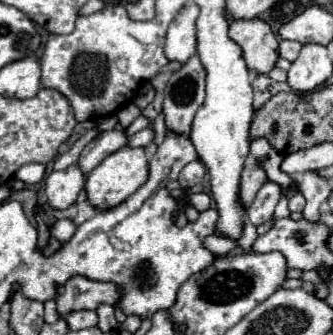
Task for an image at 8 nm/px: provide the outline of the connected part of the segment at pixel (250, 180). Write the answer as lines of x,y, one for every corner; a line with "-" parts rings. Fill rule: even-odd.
257,165
253,169
243,169
241,175
241,187
239,187
239,201
243,203
243,207
247,209
255,197
255,193
259,191
259,187
267,181
265,171

